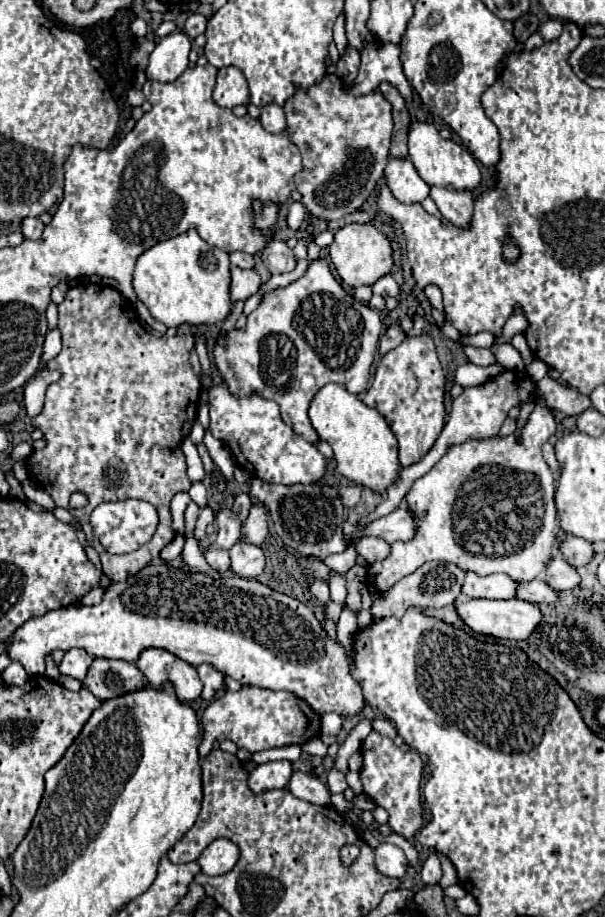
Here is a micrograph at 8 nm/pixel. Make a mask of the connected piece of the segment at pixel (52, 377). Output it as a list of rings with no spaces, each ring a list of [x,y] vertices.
[[[42,369],[24,389],[24,407],[26,407],[26,413],[28,417],[36,417],[42,407],[44,407],[44,391],[46,391],[46,385],[56,381],[58,379],[58,373],[56,371],[48,371],[48,369]]]

